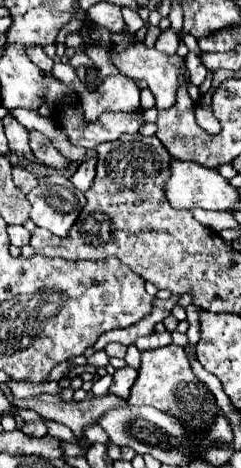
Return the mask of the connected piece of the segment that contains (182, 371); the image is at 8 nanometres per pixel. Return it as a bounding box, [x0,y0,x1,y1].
[128,345,220,433]

